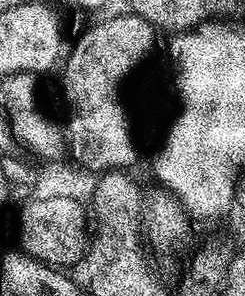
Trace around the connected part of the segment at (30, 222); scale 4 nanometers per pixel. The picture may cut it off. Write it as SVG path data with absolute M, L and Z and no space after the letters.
M57 197L32 200L21 206L19 248L29 256L44 257L48 265L68 269L87 256L90 244L90 215L85 202Z

